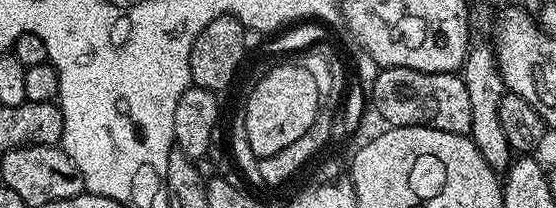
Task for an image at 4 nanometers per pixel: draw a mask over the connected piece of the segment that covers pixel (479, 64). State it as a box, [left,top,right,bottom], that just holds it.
[462,42,514,173]

